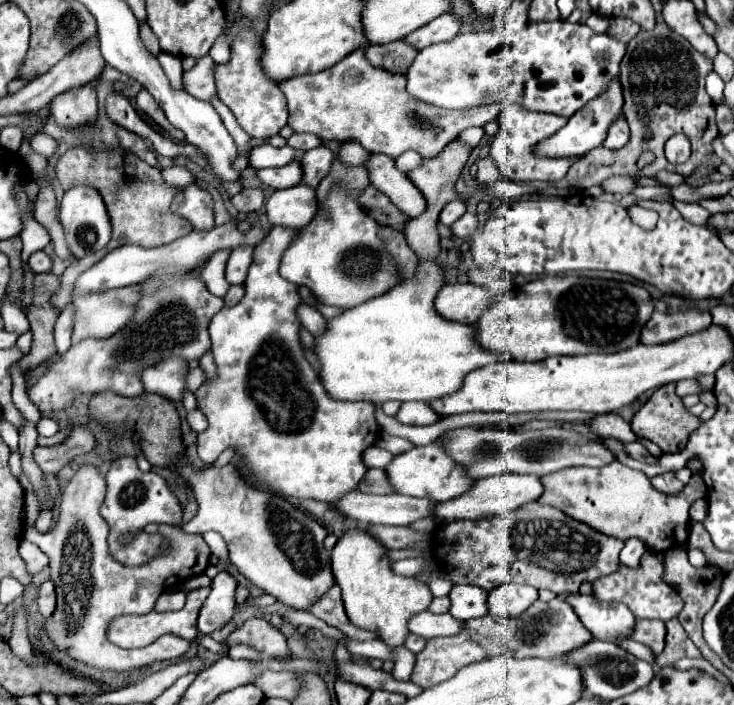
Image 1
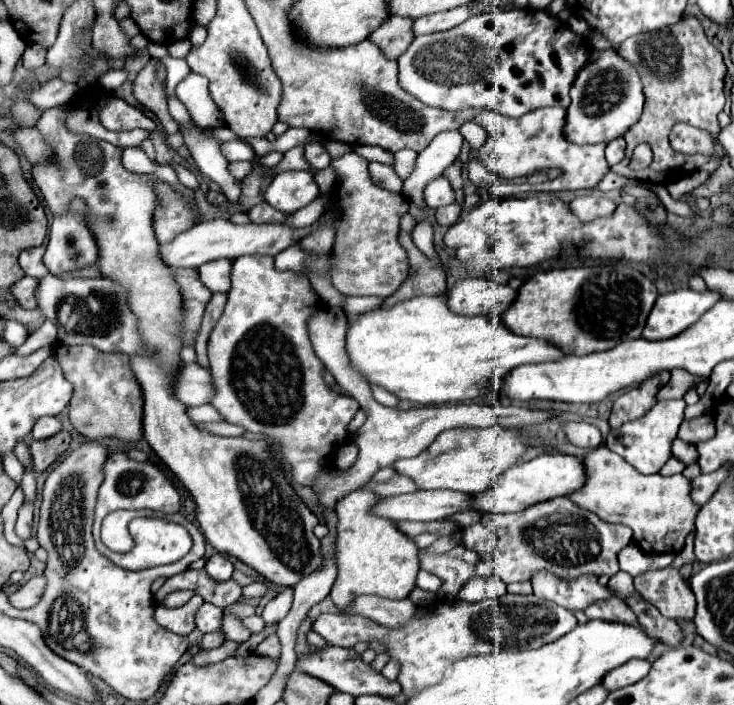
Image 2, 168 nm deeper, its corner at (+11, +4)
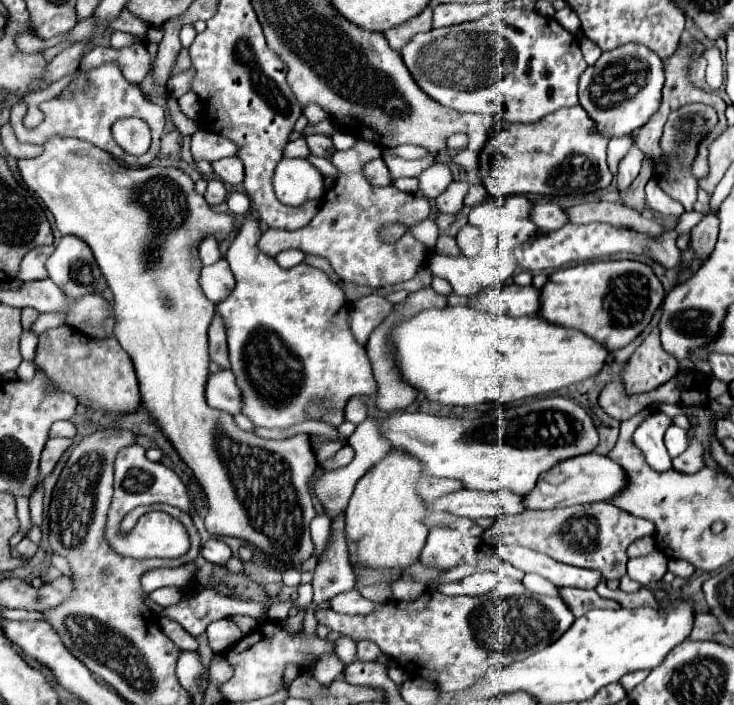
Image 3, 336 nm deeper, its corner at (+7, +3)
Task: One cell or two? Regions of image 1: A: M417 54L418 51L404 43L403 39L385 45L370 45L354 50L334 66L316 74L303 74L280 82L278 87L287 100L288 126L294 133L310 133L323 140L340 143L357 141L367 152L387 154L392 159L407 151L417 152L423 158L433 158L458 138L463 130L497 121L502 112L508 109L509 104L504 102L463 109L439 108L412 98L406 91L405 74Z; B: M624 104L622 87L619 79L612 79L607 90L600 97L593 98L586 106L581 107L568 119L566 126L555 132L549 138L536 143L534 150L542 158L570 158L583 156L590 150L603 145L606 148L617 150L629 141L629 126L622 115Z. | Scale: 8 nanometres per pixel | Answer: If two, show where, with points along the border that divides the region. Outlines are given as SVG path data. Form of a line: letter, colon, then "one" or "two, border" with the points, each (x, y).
A: two, border (364, 48), (364, 56), (372, 65), (379, 66), (392, 73), (404, 75)
B: two, border (621, 115), (607, 128), (603, 144)

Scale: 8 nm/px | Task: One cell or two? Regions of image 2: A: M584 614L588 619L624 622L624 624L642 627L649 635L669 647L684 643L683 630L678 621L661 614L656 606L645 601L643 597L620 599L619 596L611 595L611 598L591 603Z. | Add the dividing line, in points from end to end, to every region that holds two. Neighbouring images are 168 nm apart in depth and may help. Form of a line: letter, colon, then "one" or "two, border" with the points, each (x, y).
A: two, border (621, 600), (634, 613), (640, 626)

